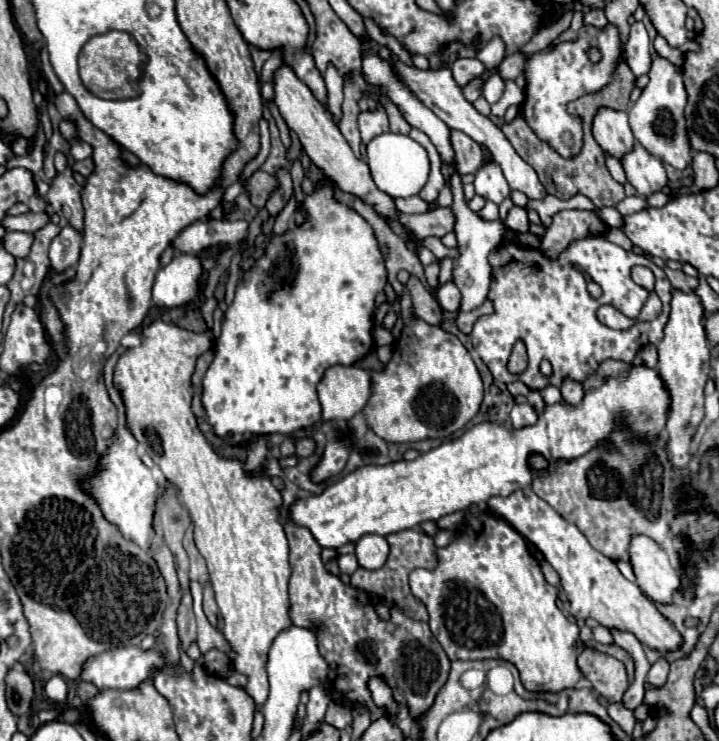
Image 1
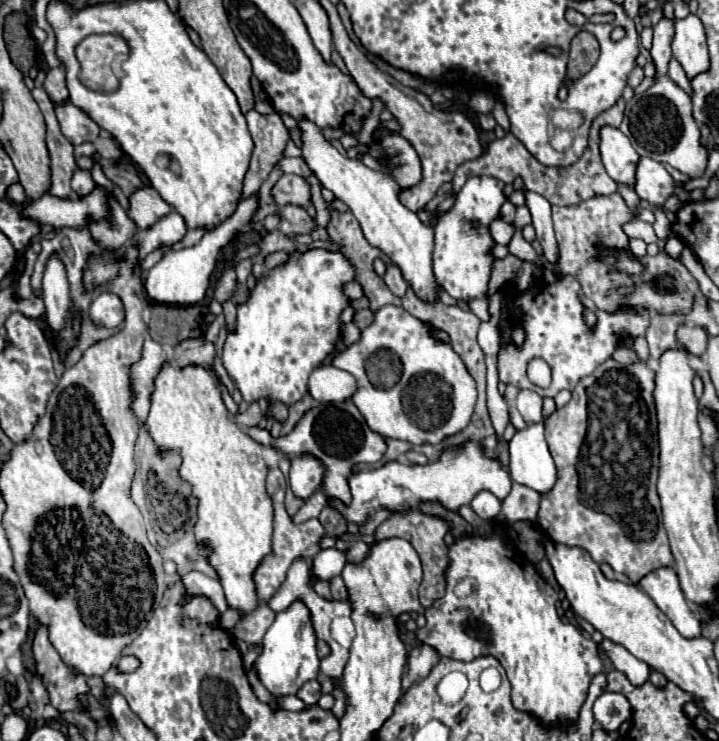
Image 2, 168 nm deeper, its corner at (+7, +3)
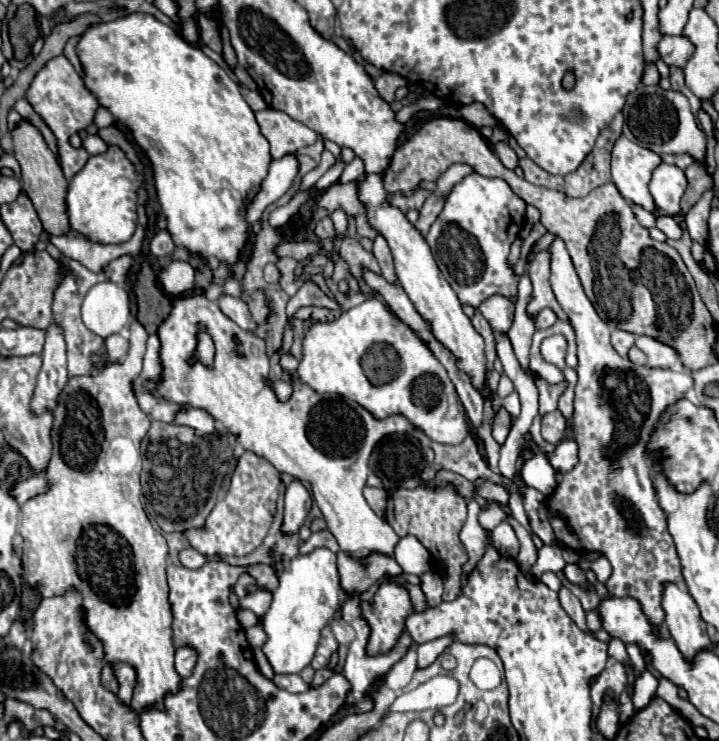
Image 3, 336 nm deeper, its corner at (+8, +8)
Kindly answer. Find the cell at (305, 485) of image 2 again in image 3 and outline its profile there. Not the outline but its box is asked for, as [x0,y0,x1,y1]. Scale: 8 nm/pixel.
[282,482,312,534]

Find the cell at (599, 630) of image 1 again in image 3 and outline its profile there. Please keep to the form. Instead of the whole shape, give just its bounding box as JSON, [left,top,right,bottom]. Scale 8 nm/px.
[632,670,658,710]

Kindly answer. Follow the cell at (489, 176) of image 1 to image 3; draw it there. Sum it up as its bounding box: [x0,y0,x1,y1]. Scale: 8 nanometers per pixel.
[426,172,526,308]

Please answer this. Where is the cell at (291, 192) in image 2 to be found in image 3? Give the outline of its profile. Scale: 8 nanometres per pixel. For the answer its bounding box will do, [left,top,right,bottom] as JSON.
[312,174,366,216]

